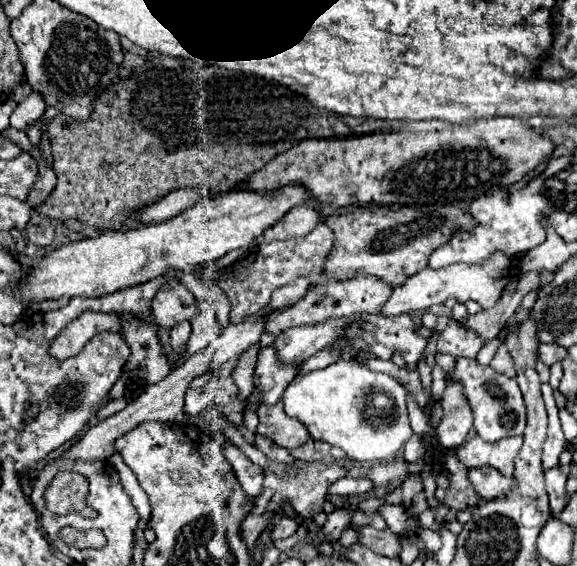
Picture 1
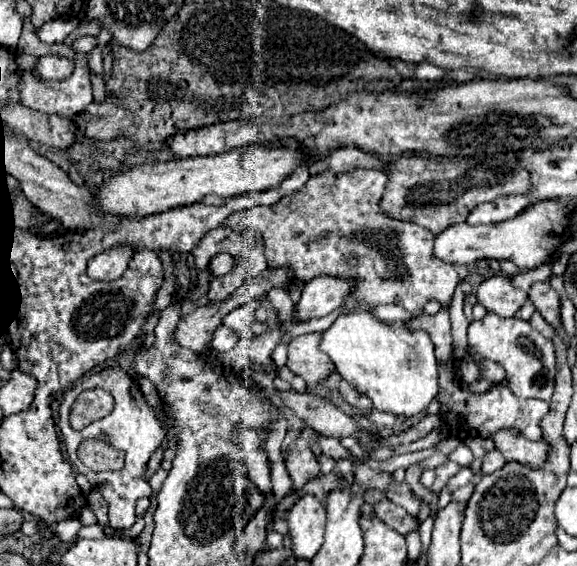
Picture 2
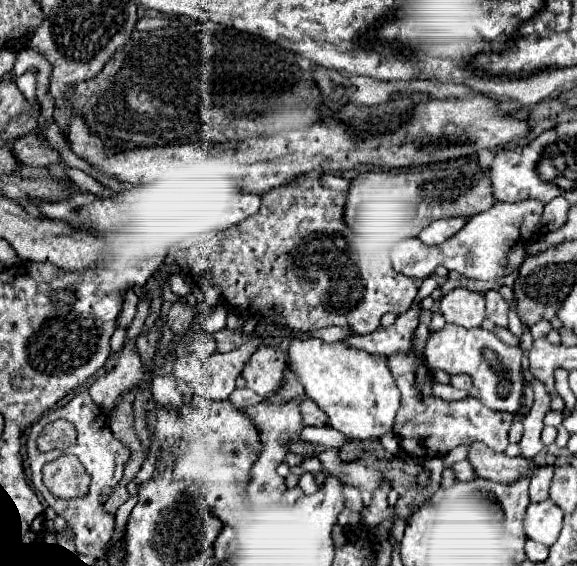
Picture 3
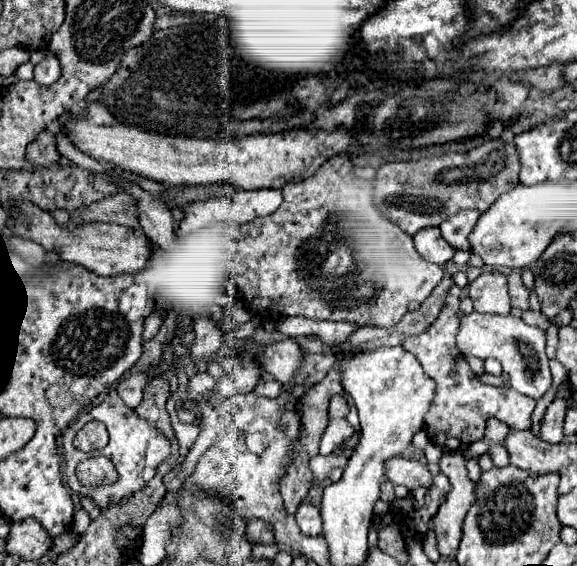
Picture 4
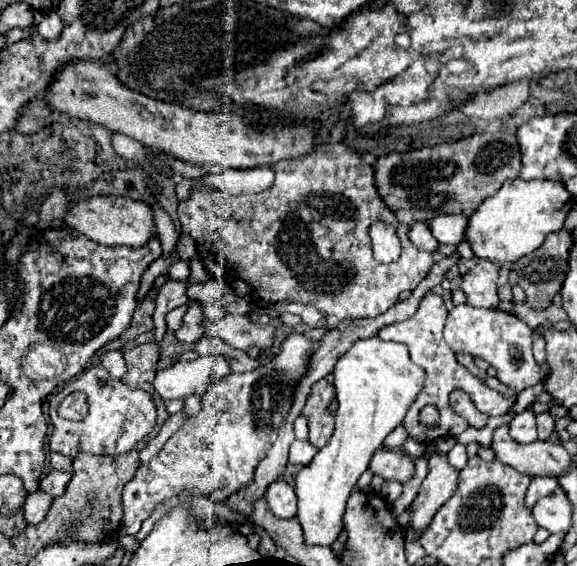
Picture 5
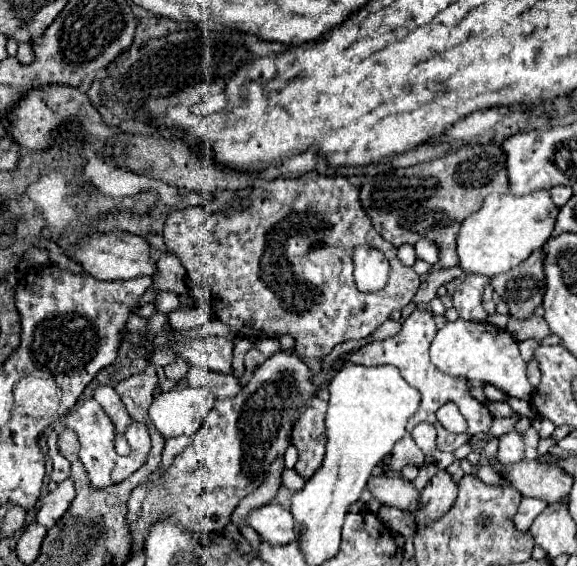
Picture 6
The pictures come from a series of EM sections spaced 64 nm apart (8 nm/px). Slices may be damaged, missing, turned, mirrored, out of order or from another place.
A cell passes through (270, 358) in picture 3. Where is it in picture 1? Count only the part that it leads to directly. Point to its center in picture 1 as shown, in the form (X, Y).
(275, 424)

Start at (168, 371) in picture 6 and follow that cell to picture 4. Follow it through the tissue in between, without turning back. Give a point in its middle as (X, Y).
(208, 339)

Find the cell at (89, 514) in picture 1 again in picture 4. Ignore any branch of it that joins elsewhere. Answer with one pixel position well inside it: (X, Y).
(94, 436)

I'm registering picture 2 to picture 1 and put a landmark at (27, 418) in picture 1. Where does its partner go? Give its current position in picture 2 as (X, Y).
(57, 336)

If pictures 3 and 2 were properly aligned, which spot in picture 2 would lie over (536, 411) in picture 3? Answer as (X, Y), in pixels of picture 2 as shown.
(574, 401)

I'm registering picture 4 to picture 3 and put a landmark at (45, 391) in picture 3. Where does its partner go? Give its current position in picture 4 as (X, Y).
(73, 390)

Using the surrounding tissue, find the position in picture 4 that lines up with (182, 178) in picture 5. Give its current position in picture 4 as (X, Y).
(187, 204)

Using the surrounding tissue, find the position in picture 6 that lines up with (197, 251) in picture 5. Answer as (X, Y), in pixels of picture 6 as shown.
(183, 280)

